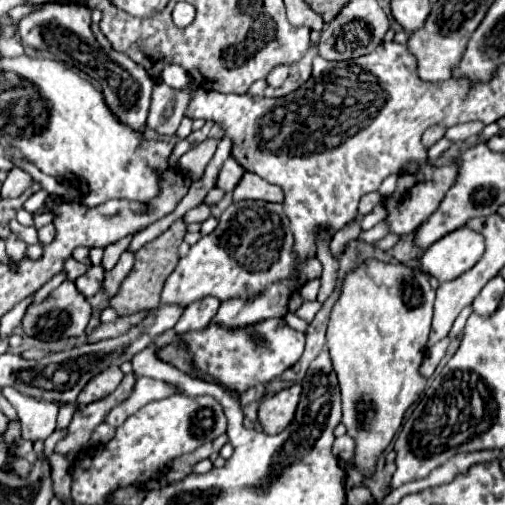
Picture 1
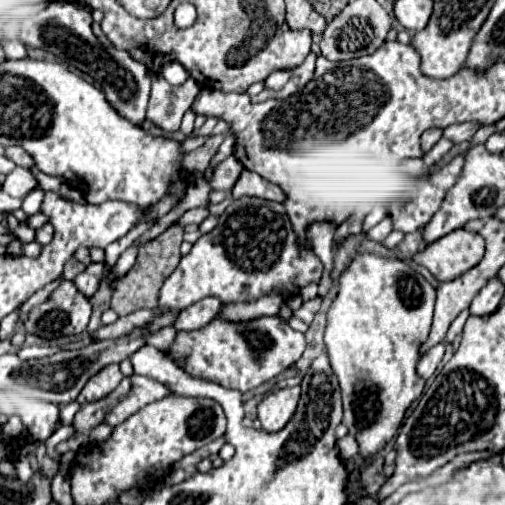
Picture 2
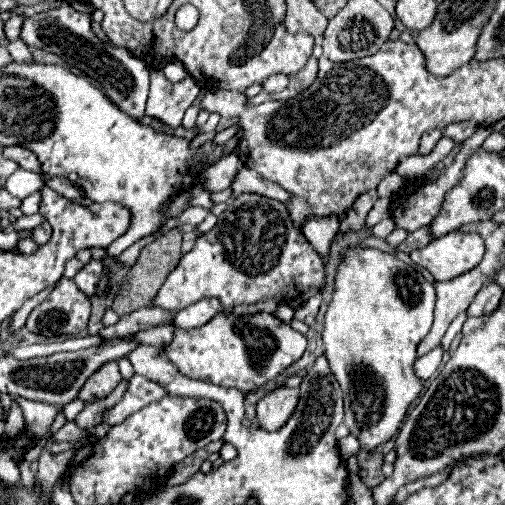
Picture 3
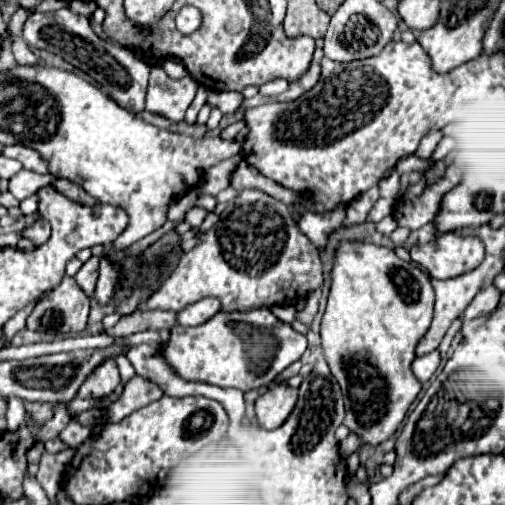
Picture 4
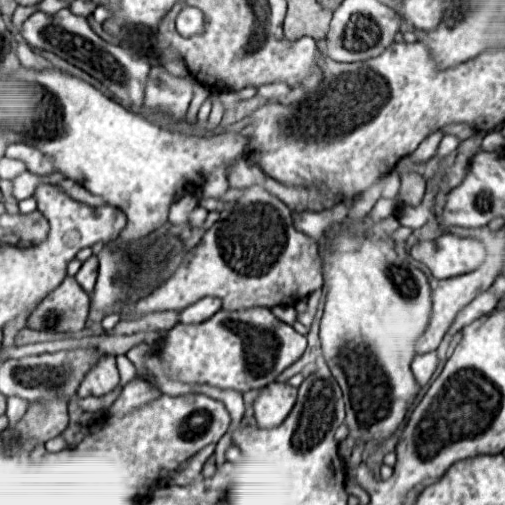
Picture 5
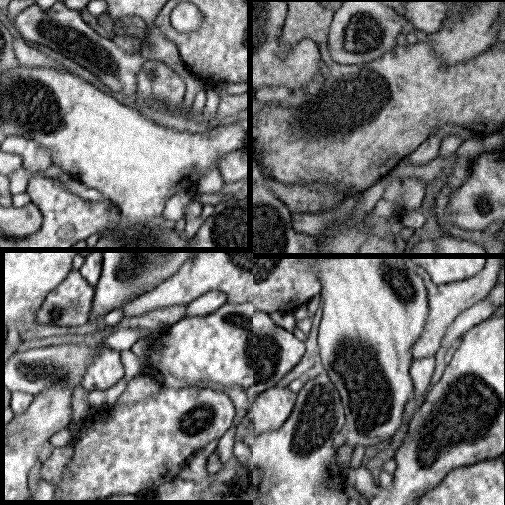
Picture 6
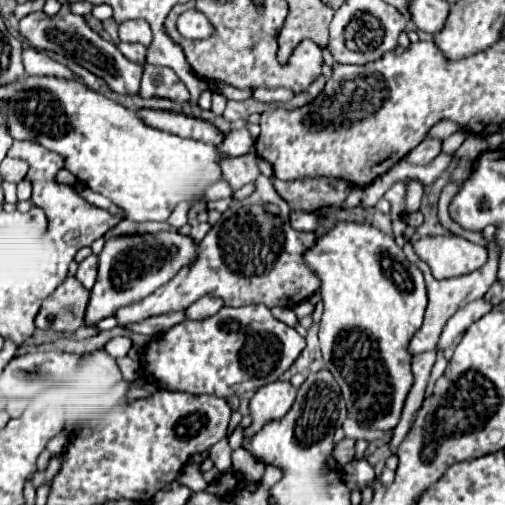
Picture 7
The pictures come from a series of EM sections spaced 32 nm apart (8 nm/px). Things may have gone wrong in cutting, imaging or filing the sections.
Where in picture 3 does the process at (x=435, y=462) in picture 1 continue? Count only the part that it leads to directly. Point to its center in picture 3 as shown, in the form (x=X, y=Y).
(x=480, y=403)

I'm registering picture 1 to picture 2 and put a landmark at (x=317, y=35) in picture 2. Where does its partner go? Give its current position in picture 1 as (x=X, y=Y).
(x=317, y=35)

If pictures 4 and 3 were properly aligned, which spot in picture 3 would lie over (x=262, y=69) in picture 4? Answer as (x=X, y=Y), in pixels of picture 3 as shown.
(x=262, y=69)

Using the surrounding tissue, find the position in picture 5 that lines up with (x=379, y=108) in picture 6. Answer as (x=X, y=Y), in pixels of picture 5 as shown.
(x=379, y=107)

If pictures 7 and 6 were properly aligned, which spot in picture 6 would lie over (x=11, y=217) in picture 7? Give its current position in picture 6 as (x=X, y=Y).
(x=5, y=211)

